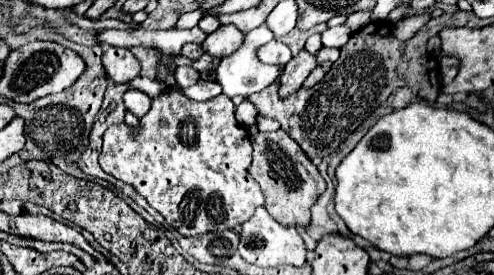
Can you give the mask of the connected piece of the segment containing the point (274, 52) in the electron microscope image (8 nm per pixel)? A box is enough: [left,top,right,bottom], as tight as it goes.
[256,39,292,65]

